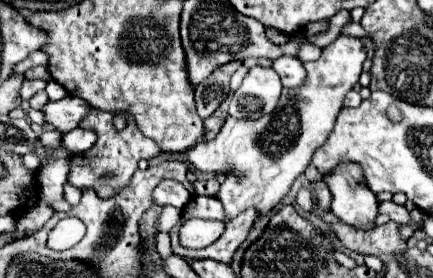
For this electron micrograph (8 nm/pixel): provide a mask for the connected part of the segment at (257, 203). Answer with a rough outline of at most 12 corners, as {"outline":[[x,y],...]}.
{"outline":[[338,36],[306,84],[258,120],[228,116],[186,154],[226,172],[228,216],[264,214],[332,132],[358,82],[360,38]]}

